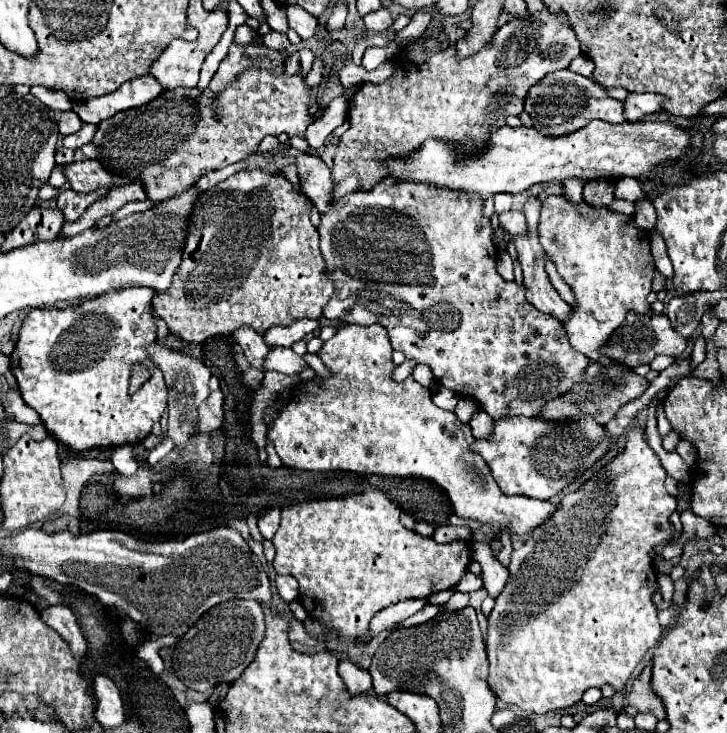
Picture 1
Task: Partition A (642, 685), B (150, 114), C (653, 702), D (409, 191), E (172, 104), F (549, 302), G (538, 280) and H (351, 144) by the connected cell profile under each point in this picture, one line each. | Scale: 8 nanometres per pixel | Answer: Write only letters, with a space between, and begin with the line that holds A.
A C
B E
D
F G
H

